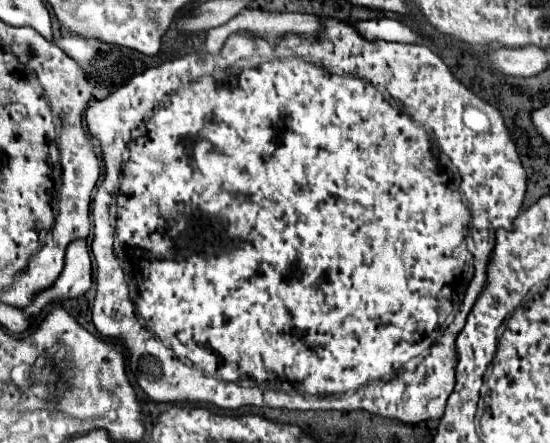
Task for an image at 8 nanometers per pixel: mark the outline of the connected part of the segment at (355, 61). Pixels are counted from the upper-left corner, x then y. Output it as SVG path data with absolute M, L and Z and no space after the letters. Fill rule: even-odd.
M325 18L323 26L325 28L321 28L317 32L319 36L315 40L309 40L305 34L291 34L291 36L285 34L278 42L279 45L275 47L271 47L261 36L251 36L249 32L235 32L227 38L227 42L223 44L219 54L209 54L205 50L187 52L181 58L163 62L155 68L145 70L139 76L133 76L127 84L123 84L123 88L115 90L107 98L103 98L103 100L99 100L99 102L95 102L87 108L85 118L87 118L87 124L89 124L89 134L99 140L99 146L103 150L103 162L105 162L103 180L99 182L99 188L95 192L95 198L93 198L93 224L95 224L93 230L95 230L95 236L93 236L91 252L93 252L93 258L95 258L95 264L97 264L97 296L95 296L95 304L93 304L93 324L103 338L123 344L129 368L135 374L137 384L155 402L203 402L203 404L215 404L219 408L229 408L229 410L235 410L235 408L241 408L241 406L269 406L269 408L287 408L287 410L343 410L343 412L367 410L371 414L401 420L401 422L407 422L407 424L417 424L417 422L431 420L431 418L439 420L445 412L445 402L447 402L447 398L449 398L449 394L453 392L453 386L455 386L455 362L457 362L455 338L463 330L461 322L463 322L463 318L469 316L467 310L473 308L473 306L467 306L467 300L465 300L469 284L471 284L471 294L475 294L475 300L477 300L477 296L481 294L481 290L485 288L485 282L487 282L487 266L489 266L489 260L491 260L491 252L495 248L495 232L499 228L513 230L513 220L519 214L519 208L521 208L523 198L525 198L527 174L525 174L525 168L523 168L521 158L517 154L515 142L511 140L511 134L509 134L499 110L493 108L491 104L487 104L485 100L481 100L479 96L475 96L467 86L463 86L455 78L455 74L443 64L443 60L435 52L431 52L427 46L423 46L423 44L397 44L397 42L385 42L385 40L363 40L363 36L359 36L355 26L351 26L347 22L341 22L341 20L335 20L335 18ZM297 44L303 44L299 52L295 50ZM111 196L115 196L115 202L117 202L117 228L111 228L111 220L109 220ZM115 232L117 232L119 244L123 246L121 266L119 266L119 260L115 258L115 252L113 252ZM121 268L125 270L127 278L129 276L135 278L135 290L131 292L133 302L129 298L125 274L123 274ZM137 314L145 320L145 326L141 324Z

